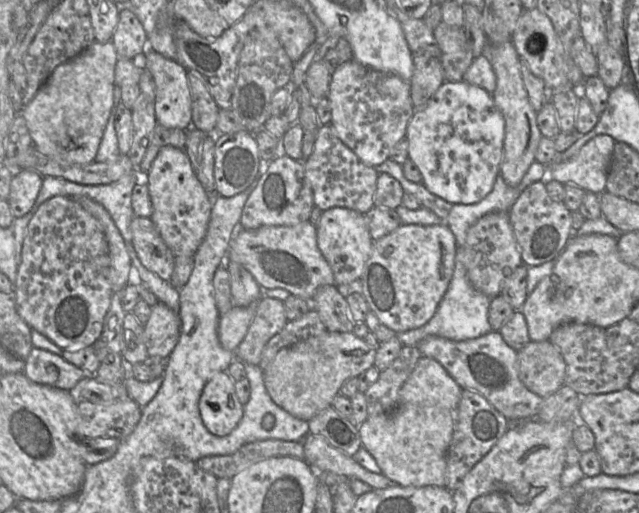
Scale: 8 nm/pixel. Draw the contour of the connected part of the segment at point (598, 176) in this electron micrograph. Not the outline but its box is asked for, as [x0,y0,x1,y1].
[546,134,615,194]

